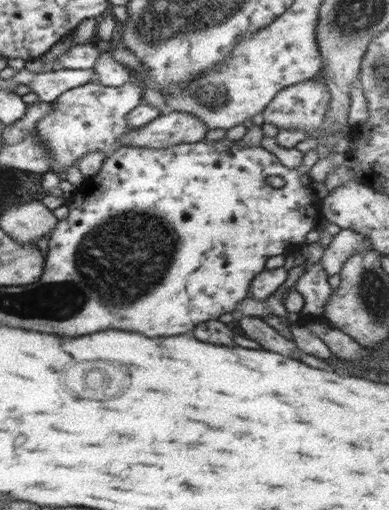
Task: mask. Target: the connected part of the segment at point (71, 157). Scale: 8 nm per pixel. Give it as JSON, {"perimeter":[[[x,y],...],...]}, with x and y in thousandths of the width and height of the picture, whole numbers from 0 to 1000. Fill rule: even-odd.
{"perimeter":[[[337,161],[311,167],[311,171],[272,171],[260,163],[229,163],[159,182],[134,200],[136,218],[126,225],[116,225],[93,247],[98,273],[108,276],[108,284],[134,304],[129,335],[141,339],[167,335],[175,327],[198,325],[201,316],[226,300],[262,296],[265,300],[285,302],[296,292],[316,284],[314,269],[344,253],[342,247],[329,245],[321,231],[347,210],[360,206],[365,176],[365,167]]]}

